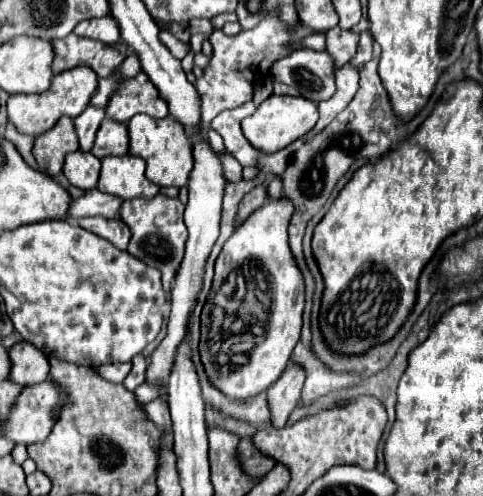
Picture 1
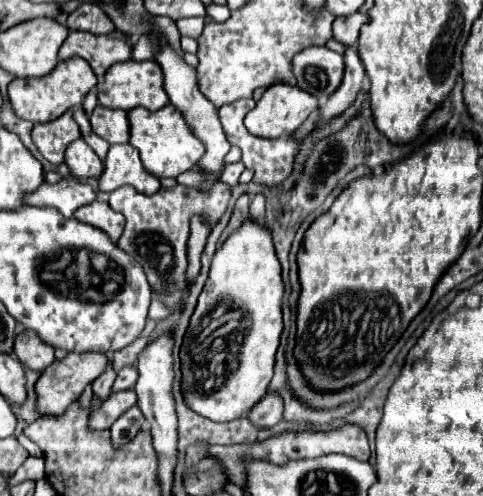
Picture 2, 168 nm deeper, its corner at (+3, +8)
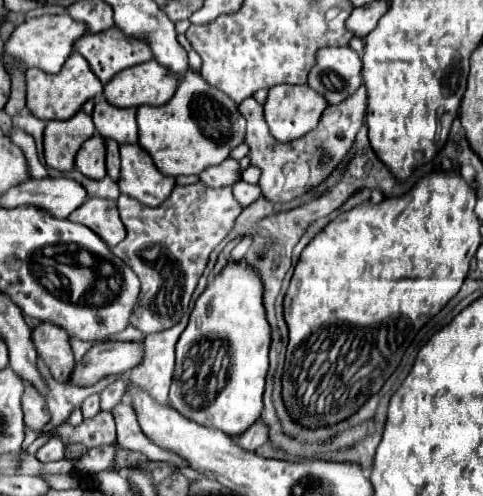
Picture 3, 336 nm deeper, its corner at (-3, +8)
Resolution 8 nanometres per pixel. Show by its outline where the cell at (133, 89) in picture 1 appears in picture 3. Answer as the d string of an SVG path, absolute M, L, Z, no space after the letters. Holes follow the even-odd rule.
M150 60L118 72L118 76L108 82L108 88L104 88L104 96L120 108L138 108L144 104L162 106L174 96L178 82L178 74Z

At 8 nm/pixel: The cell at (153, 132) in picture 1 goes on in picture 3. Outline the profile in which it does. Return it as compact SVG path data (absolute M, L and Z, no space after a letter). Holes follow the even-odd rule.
M190 70L184 74L178 84L176 94L162 106L140 106L136 110L138 120L138 144L146 148L156 164L156 168L166 176L182 176L182 174L200 174L208 166L216 166L224 162L230 152L244 142L246 138L246 118L240 114L238 104L230 100L218 88L212 88L198 72Z

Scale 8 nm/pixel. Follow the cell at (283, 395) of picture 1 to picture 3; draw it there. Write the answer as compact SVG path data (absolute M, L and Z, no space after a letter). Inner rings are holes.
M258 420L256 424L252 424L238 440L238 446L240 448L244 448L244 450L248 450L248 452L254 452L256 448L260 448L262 444L266 444L268 442L268 430L266 430L266 426Z

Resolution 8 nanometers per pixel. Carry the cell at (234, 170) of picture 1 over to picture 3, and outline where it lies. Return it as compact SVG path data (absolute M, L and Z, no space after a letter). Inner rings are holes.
M238 180L238 182L232 186L232 190L234 190L236 202L238 202L242 208L248 208L250 204L254 204L254 202L262 196L260 186L248 184L248 182L244 182L244 180Z

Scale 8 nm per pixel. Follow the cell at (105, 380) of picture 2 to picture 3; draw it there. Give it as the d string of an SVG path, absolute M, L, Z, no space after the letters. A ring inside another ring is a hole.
M92 394L92 396L88 396L88 398L82 402L82 416L84 416L84 420L86 420L86 418L94 418L98 412L100 412L98 394Z

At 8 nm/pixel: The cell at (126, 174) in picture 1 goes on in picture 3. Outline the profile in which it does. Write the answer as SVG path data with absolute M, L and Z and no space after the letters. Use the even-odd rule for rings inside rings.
M122 144L120 146L120 192L140 200L142 204L156 208L170 196L176 186L172 176L164 176L154 166L152 156L140 144Z

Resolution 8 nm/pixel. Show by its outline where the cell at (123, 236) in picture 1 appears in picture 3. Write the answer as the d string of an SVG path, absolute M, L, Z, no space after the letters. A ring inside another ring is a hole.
M88 198L68 218L96 232L108 248L114 248L126 236L126 228L120 220L116 200Z

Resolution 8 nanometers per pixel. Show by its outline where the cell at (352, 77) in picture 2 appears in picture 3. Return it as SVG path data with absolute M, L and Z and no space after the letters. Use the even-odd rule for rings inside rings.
M360 86L360 90L356 90L348 100L340 102L338 106L328 106L320 118L318 128L314 128L312 132L308 132L306 136L298 140L280 144L268 130L262 104L258 104L254 98L246 98L240 104L240 108L248 120L248 134L246 134L246 144L250 146L248 156L252 158L252 164L262 170L262 176L258 182L262 188L262 196L272 204L282 204L282 202L290 202L306 194L308 190L320 186L352 148L354 138L364 122L362 104L366 110L366 88L364 86Z

